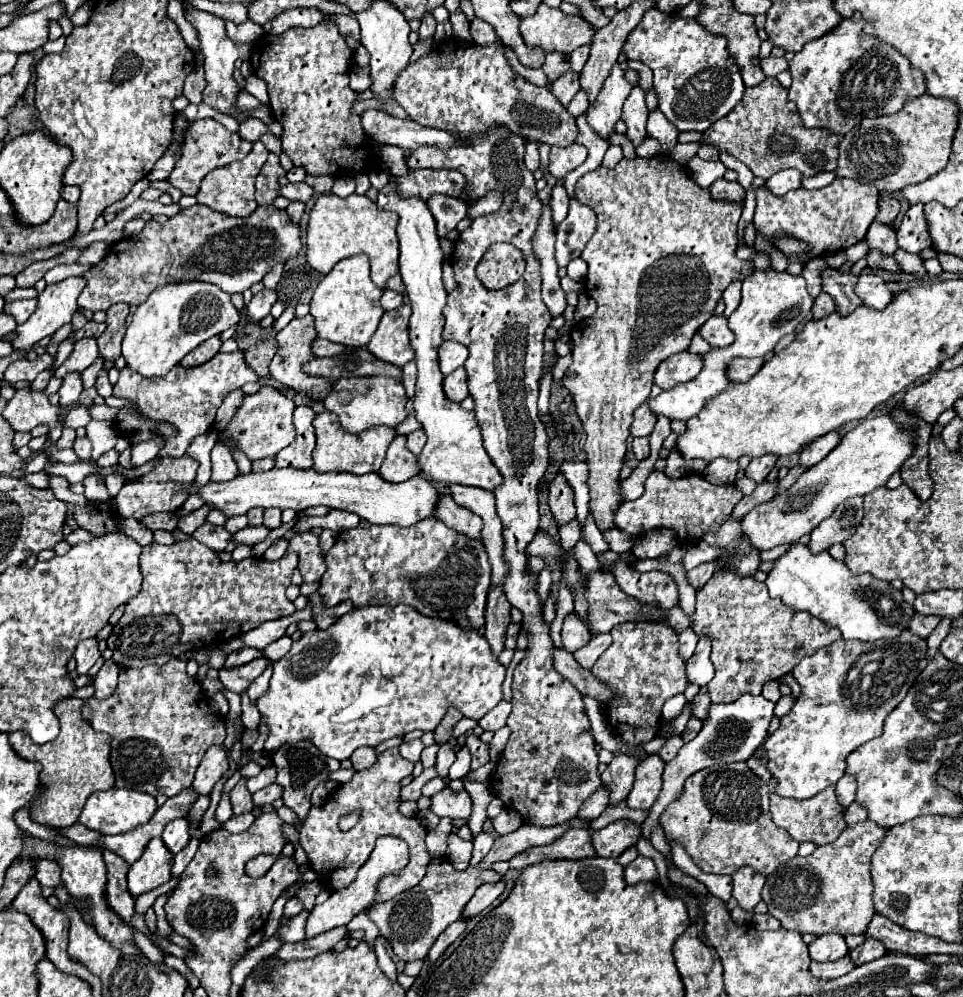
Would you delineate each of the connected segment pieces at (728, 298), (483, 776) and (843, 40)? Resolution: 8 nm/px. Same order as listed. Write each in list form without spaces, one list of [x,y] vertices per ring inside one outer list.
[[[730,283],[728,289],[724,291],[722,299],[724,299],[724,303],[726,303],[726,311],[724,311],[726,317],[738,307],[738,303],[740,303],[740,295],[742,295],[742,283]]]
[[[486,763],[486,765],[482,765],[480,769],[476,769],[476,771],[468,771],[466,775],[464,775],[464,779],[468,779],[468,781],[480,781],[480,783],[486,783],[488,779],[490,779],[490,775],[492,775],[492,771],[494,771],[494,767],[496,767],[496,763]]]
[[[858,13],[848,19],[842,19],[842,23],[838,23],[832,31],[828,31],[820,39],[806,43],[804,49],[792,57],[790,73],[792,73],[792,85],[788,99],[796,103],[804,125],[830,127],[838,135],[848,133],[852,127],[860,123],[862,117],[892,115],[902,109],[906,99],[926,93],[926,79],[922,71],[912,69],[910,61],[900,51],[896,51],[896,47],[884,43],[882,39],[876,39],[874,35],[866,35],[862,31],[862,17]]]

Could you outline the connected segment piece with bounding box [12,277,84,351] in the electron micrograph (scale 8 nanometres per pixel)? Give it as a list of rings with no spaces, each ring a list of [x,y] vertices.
[[[68,277],[56,285],[48,285],[38,295],[38,309],[32,317],[16,327],[18,337],[12,341],[16,349],[28,351],[40,339],[56,333],[64,323],[70,323],[78,309],[78,295],[84,289],[84,277]]]

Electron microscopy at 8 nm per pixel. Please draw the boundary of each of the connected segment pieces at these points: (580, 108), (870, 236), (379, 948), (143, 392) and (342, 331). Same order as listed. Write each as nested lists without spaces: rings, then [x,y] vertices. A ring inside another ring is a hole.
[[[580,89],[580,91],[576,93],[576,97],[572,99],[572,103],[568,105],[568,113],[572,113],[574,117],[578,117],[578,115],[582,115],[586,109],[588,109],[588,95],[584,95],[584,89]]]
[[[874,221],[870,227],[868,227],[868,233],[866,233],[866,239],[864,239],[870,247],[874,249],[880,249],[882,253],[886,255],[892,255],[896,249],[898,249],[898,243],[896,243],[896,231],[892,229],[892,225],[884,225],[880,221]],[[878,225],[882,229],[878,229]]]
[[[378,937],[374,942],[375,954],[377,956],[378,965],[382,971],[393,981],[397,980],[397,970],[395,963],[387,953],[384,943]]]
[[[236,351],[236,353],[218,353],[216,357],[198,367],[182,367],[182,365],[174,367],[164,379],[144,379],[142,375],[136,375],[134,371],[128,371],[128,367],[124,367],[120,371],[118,383],[114,385],[114,395],[134,401],[134,405],[146,419],[168,421],[176,425],[178,435],[174,439],[166,439],[168,445],[158,455],[182,457],[190,441],[212,427],[214,415],[222,405],[224,397],[230,391],[240,389],[244,383],[258,379],[260,377],[244,363],[244,353]]]
[[[354,255],[342,259],[316,287],[310,301],[310,315],[314,317],[314,327],[318,337],[328,339],[332,343],[342,343],[348,347],[364,347],[382,317],[380,307],[382,289],[378,289],[370,279],[370,263],[366,255]]]

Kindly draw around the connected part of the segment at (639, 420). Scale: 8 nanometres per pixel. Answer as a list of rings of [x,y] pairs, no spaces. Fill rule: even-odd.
[[[648,403],[640,405],[634,411],[634,423],[630,427],[632,437],[648,437],[656,425],[656,415],[648,409]]]

